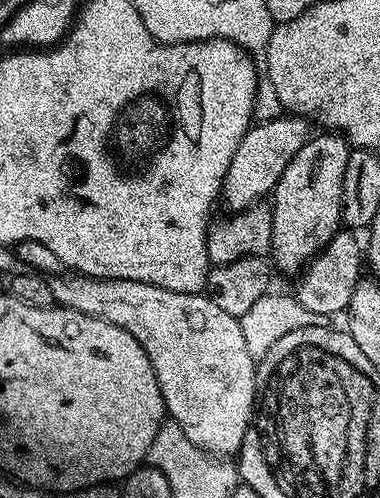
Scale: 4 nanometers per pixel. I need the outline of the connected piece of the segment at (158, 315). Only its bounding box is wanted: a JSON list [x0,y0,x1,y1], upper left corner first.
[48,271,257,459]

